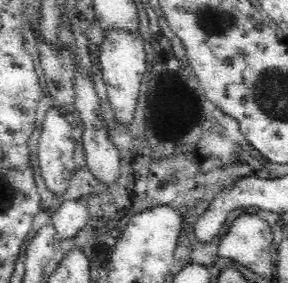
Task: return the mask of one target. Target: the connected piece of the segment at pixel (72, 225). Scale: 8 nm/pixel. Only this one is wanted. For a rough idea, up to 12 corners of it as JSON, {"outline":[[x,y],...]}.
{"outline":[[65,200],[51,214],[58,237],[75,237],[88,221],[83,201]]}

